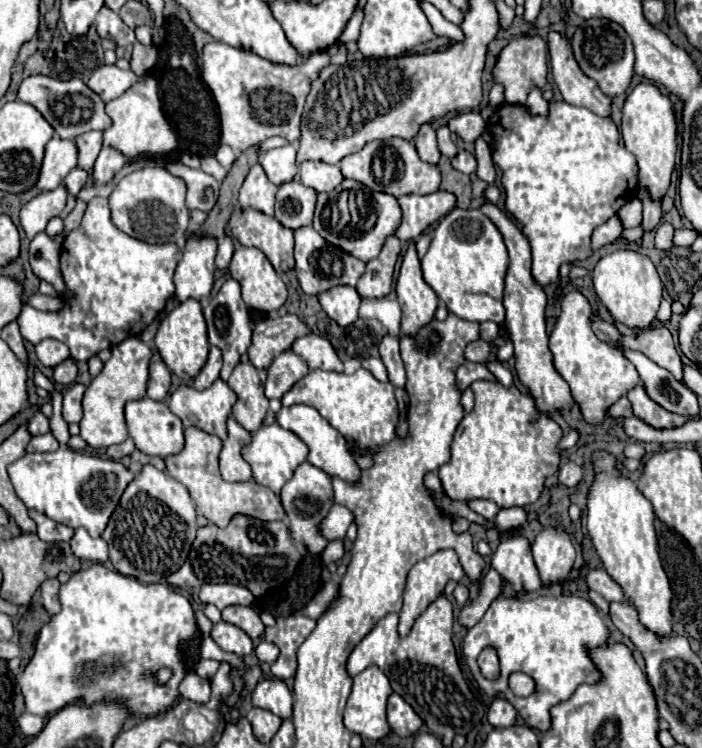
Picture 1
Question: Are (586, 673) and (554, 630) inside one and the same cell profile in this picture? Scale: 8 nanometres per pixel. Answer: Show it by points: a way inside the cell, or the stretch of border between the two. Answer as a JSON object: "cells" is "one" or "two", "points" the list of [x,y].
{"cells":"one","points":[[577,653]]}

